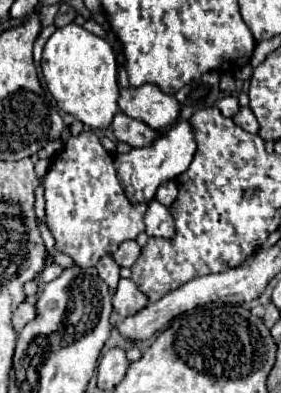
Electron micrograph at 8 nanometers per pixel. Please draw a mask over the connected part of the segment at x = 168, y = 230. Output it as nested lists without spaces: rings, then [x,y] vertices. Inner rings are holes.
[[[156,199],[148,203],[144,223],[146,223],[146,233],[150,237],[172,237],[174,235],[174,219],[170,217],[170,211]]]

